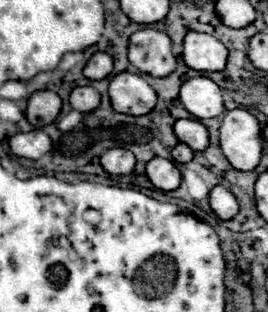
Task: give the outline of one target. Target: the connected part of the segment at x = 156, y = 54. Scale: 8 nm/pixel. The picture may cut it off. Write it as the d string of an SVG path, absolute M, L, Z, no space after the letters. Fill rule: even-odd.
M143 28L129 40L129 62L155 78L165 78L177 68L173 42L165 32Z

